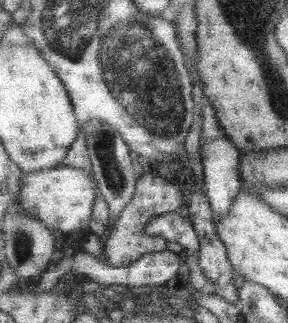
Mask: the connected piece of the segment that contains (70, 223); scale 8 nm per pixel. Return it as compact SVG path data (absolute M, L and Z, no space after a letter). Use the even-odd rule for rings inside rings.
M60 165L54 169L22 175L21 209L31 217L42 220L49 228L60 230L63 234L73 231L91 232L89 222L91 217L94 217L96 192L97 183L93 179L93 174L80 168Z

